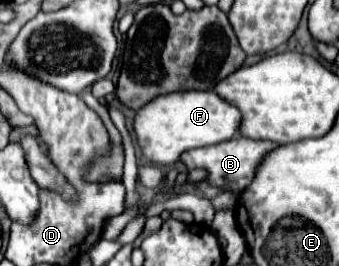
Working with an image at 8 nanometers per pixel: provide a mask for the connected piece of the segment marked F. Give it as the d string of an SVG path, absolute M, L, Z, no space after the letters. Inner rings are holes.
M177 91L177 95L159 95L157 99L151 99L145 107L141 107L133 119L133 131L135 131L137 143L139 143L145 159L149 163L173 165L183 151L189 151L195 147L207 147L207 145L215 145L215 143L233 139L237 135L239 123L241 123L241 113L237 113L237 107L225 103L213 91Z

